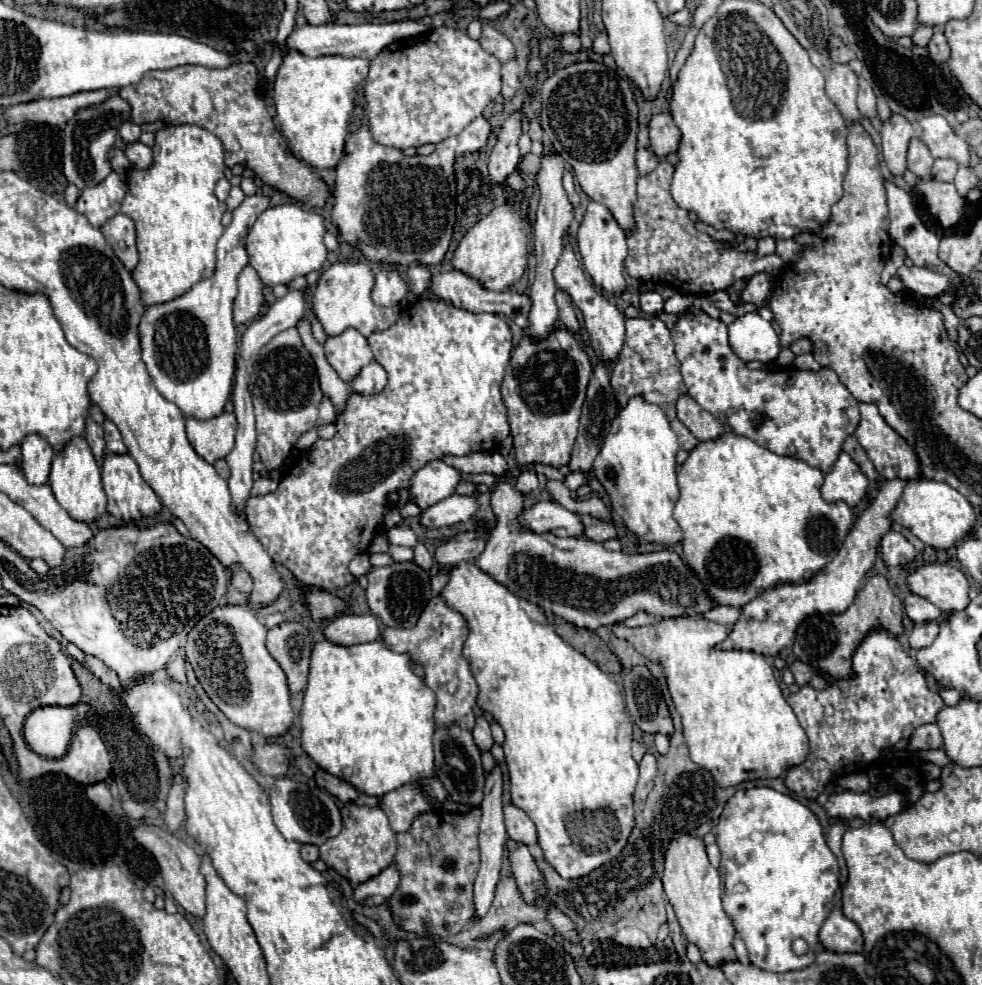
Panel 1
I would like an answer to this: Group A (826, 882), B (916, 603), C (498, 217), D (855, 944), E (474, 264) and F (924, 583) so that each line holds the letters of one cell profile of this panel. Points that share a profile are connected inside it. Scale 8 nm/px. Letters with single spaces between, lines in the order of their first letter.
A
B
C E
D
F

